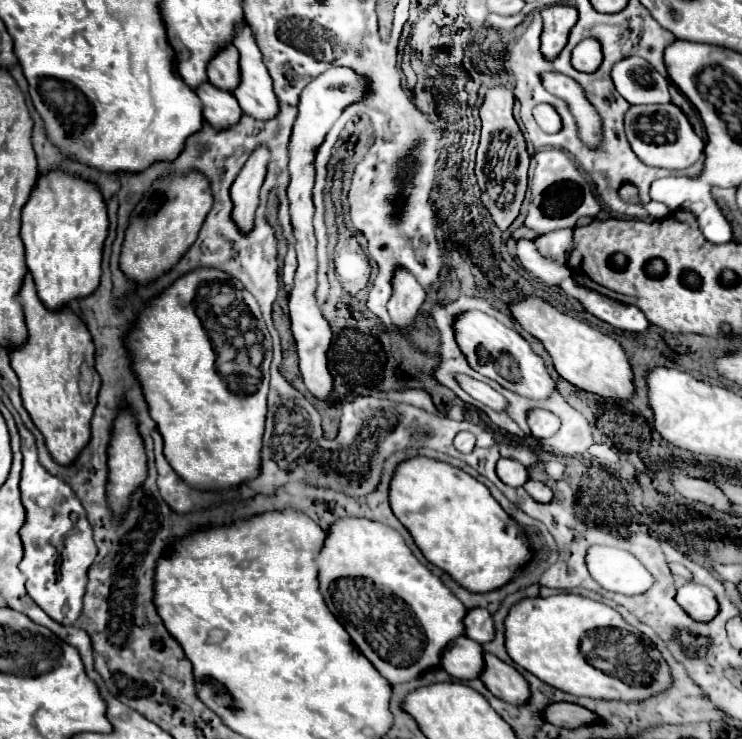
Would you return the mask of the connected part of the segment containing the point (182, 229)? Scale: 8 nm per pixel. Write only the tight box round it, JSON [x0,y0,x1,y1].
[120,170,212,282]

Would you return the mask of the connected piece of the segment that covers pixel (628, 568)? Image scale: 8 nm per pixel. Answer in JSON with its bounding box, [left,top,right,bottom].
[586,546,654,594]

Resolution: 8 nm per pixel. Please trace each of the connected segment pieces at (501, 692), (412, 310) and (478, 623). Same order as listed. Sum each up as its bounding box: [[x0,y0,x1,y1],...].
[[480,652,530,704],[388,266,426,332],[464,608,494,644]]

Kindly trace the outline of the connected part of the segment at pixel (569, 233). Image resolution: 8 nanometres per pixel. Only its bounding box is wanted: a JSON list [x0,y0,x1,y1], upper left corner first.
[536,229,573,260]

